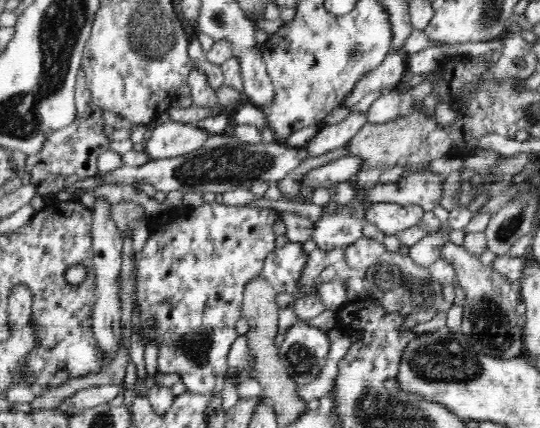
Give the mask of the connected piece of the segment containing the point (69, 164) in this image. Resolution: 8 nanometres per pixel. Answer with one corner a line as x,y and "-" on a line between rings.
80,70
75,84
76,120
70,126
51,135
46,140
42,150
26,159
25,172
30,174
31,185
42,197
54,194
61,198
64,188
68,188
68,186
72,186
72,184
85,178
96,176
99,172
98,167
96,167
98,156
106,150
110,150
112,138
105,134
102,110
93,102
85,76
84,71

